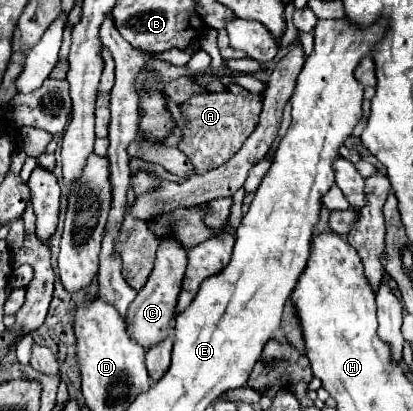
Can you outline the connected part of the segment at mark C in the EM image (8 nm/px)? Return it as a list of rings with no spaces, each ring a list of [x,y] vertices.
[[[162,241],[162,245],[158,245],[156,263],[154,263],[152,273],[150,273],[146,285],[138,291],[136,299],[132,301],[132,305],[128,307],[128,313],[124,317],[126,333],[130,335],[130,339],[134,339],[144,349],[154,347],[172,335],[172,325],[174,325],[174,317],[176,317],[174,311],[176,311],[178,295],[182,291],[184,271],[186,271],[186,251],[178,249],[178,245],[174,245],[172,241]]]

